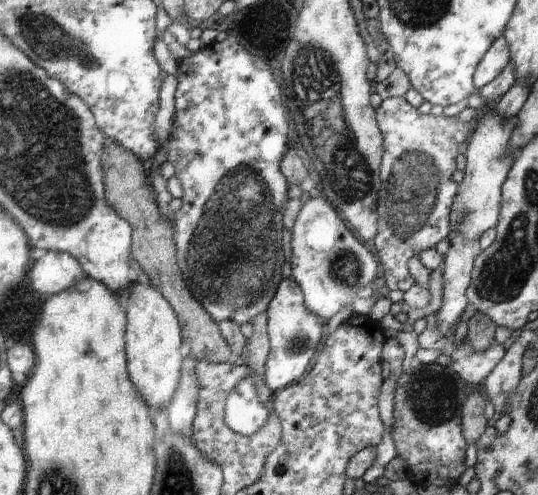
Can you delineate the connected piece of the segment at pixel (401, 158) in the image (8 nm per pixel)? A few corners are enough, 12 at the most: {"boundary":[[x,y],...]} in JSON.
{"boundary":[[383,100],[377,232],[390,291],[450,235],[476,123]]}

